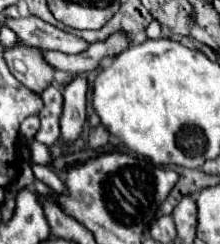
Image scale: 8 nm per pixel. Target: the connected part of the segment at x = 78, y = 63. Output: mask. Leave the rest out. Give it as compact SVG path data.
M113 33L109 39L89 45L87 51L83 51L79 55L67 55L61 51L43 51L43 55L47 55L47 63L51 63L51 67L55 67L55 71L79 75L79 73L93 71L107 57L115 57L129 45L131 45L131 41L125 37L125 33Z

